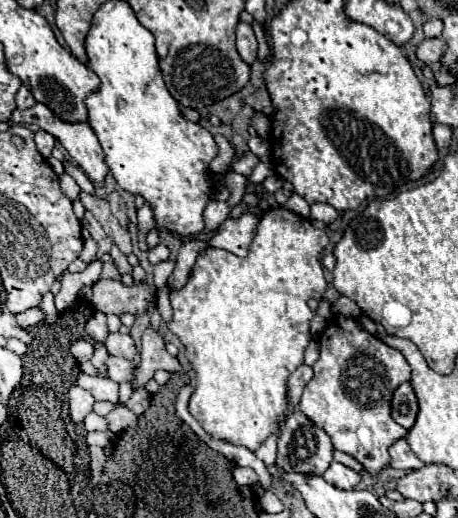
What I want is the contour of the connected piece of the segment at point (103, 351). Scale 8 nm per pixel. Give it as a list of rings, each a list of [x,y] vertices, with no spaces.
[[[99,343],[93,351],[93,357],[91,357],[91,363],[97,367],[97,369],[105,369],[105,359],[107,359],[107,347],[103,343]]]

